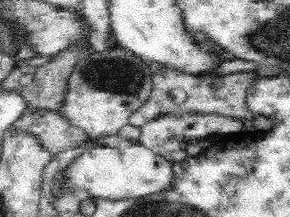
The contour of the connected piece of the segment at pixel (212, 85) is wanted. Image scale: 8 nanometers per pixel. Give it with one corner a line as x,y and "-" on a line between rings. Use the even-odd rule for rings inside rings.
162,69
157,71
152,79
152,93
149,100
131,116
129,124
133,126
143,126
153,117
163,113
173,113
180,115
188,112
201,112
216,114
225,118
235,120
253,120
255,113
252,113
246,105
247,87
258,74
255,72
239,72
228,76
201,77
199,79
187,74
177,72
177,70

